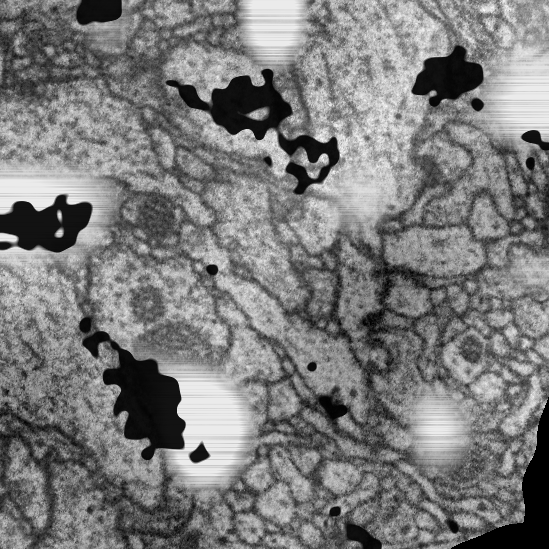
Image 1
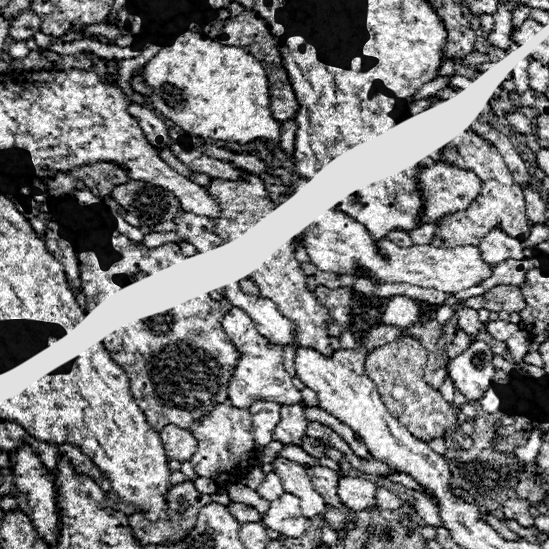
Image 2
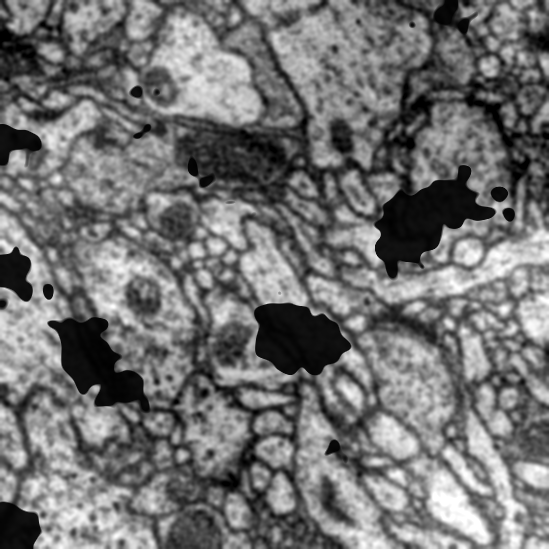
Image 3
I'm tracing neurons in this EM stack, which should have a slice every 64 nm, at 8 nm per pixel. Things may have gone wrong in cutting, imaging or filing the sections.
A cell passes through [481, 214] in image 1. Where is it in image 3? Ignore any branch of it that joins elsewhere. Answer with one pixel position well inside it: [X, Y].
[468, 252]

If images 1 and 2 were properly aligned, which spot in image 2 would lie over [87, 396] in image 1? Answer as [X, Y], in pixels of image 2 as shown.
[95, 409]

